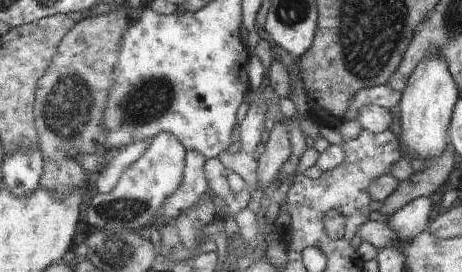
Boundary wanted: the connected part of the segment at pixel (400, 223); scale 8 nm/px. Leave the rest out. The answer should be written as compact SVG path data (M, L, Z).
M421 196L398 209L387 219L387 225L400 240L408 242L428 229L431 213L430 198Z

